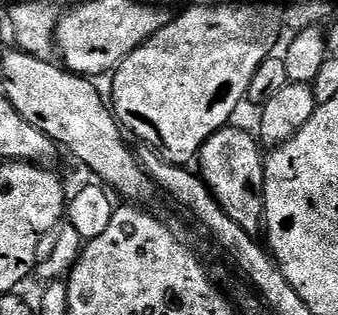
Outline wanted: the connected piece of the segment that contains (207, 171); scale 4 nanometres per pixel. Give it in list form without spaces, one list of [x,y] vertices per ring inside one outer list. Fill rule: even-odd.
[[[234,127],[218,129],[203,144],[197,158],[197,172],[225,211],[225,215],[229,215],[233,223],[245,227],[245,231],[253,238],[258,238],[264,232],[267,216],[267,208],[263,202],[264,160],[265,153],[256,134]]]

